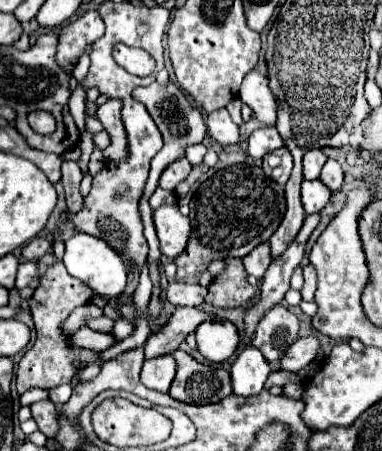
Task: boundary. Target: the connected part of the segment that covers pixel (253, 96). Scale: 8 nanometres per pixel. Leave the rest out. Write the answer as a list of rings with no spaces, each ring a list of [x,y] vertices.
[[[252,69],[244,77],[238,95],[240,95],[242,103],[246,103],[262,123],[266,123],[266,125],[276,123],[274,95],[272,95],[272,91],[268,87],[268,79],[264,75],[260,75],[256,69]]]

